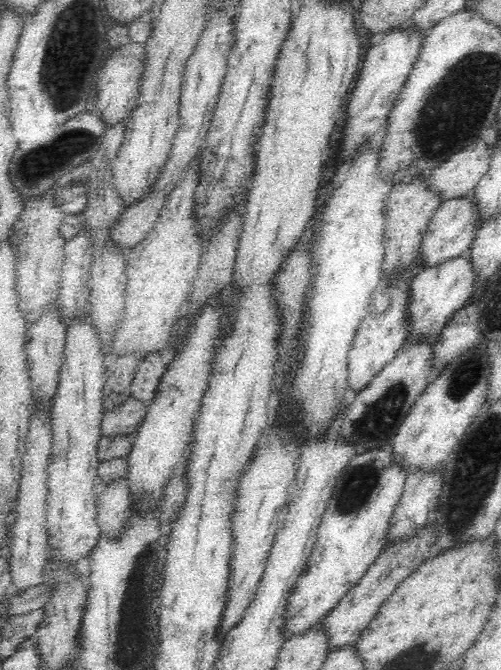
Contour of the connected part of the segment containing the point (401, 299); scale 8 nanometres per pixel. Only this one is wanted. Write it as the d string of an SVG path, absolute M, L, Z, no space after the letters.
M419 252L416 260L404 268L402 274L384 275L374 290L371 304L367 308L367 314L358 328L352 348L348 354L348 391L359 393L382 370L385 364L394 360L398 349L407 341L411 334L411 316L408 309L411 302L411 285L421 271L424 271L425 263L421 260L422 252Z

